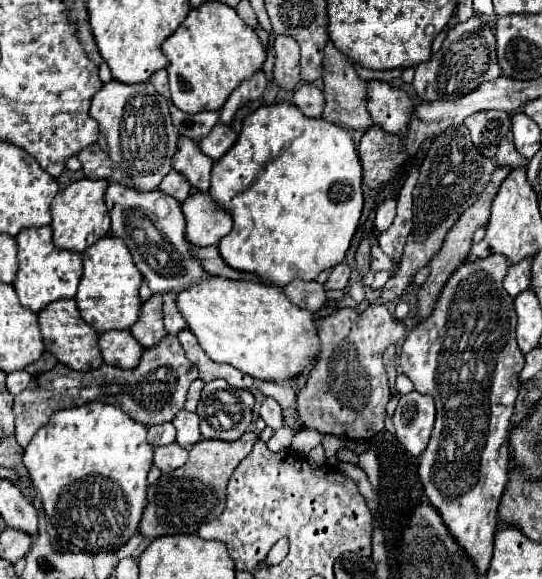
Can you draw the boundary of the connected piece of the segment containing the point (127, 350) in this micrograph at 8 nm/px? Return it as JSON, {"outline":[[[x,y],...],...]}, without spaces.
{"outline":[[[130,330],[102,332],[98,338],[104,362],[118,368],[134,368],[140,362],[144,346],[130,336]]]}

